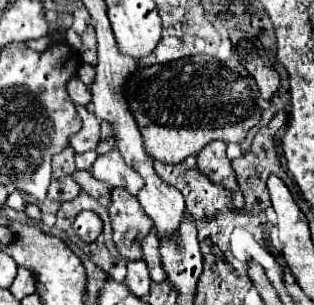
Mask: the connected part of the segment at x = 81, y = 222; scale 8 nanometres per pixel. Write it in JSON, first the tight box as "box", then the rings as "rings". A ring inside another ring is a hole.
{"box":[72,212,102,244],"rings":[[[80,212],[76,216],[74,224],[72,224],[72,230],[76,232],[76,236],[82,242],[90,244],[90,242],[94,242],[100,236],[100,232],[102,232],[102,220],[94,212]]]}

